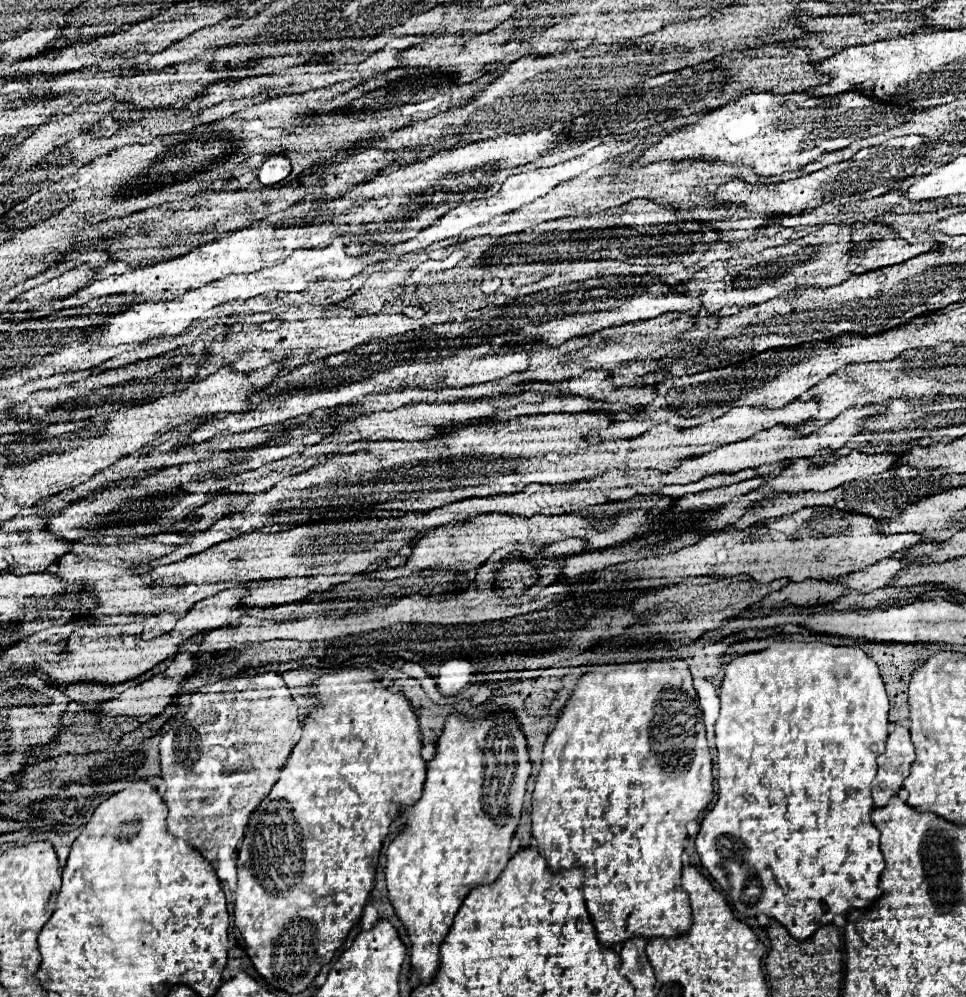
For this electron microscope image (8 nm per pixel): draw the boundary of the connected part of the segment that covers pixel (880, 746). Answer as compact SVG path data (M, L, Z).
M774 642L774 646L764 652L734 656L730 664L724 664L724 672L726 676L720 688L722 708L716 722L718 798L700 824L700 832L696 836L696 852L708 874L718 882L724 892L728 892L732 908L738 914L766 914L768 918L780 922L796 940L808 940L820 926L832 924L834 916L848 916L852 910L868 910L882 896L878 884L886 864L878 844L878 830L874 828L870 818L874 810L870 790L872 780L878 772L876 758L884 752L886 738L890 734L888 696L884 690L884 682L880 678L876 662L872 662L860 646L830 646L822 642Z

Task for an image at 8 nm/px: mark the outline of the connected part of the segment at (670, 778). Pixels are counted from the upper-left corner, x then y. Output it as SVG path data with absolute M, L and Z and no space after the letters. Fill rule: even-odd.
M658 660L658 662L636 662L636 664L606 664L596 666L598 672L586 674L578 680L576 690L558 718L552 734L546 740L542 754L542 768L536 778L534 794L532 794L532 836L536 838L536 848L544 854L548 868L554 870L570 870L584 868L586 872L586 908L592 916L592 924L596 928L596 936L600 944L608 948L618 948L618 944L630 940L632 936L642 936L646 940L652 938L672 938L680 936L680 932L688 932L692 926L688 894L680 890L680 872L682 872L682 852L684 840L688 836L686 824L698 820L700 812L708 808L714 798L712 788L712 760L706 742L706 730L702 720L702 710L698 704L696 690L692 686L692 676L684 660Z

